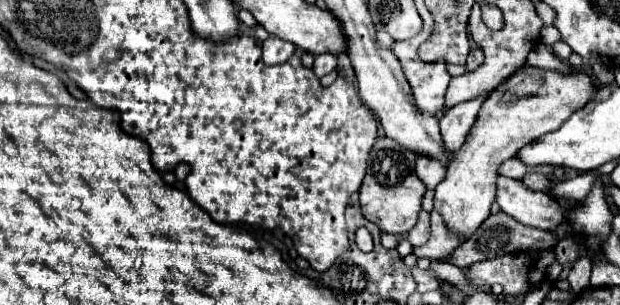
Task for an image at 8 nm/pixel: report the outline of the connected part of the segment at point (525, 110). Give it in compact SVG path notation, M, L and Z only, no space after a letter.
M522 67L502 81L502 85L498 85L498 89L494 89L480 107L478 119L470 129L466 143L448 165L444 181L436 187L434 209L442 215L446 229L464 239L472 237L490 215L490 205L496 197L498 165L514 157L518 149L530 141L560 129L572 113L592 101L598 89L600 87L588 73L560 73L538 67Z

